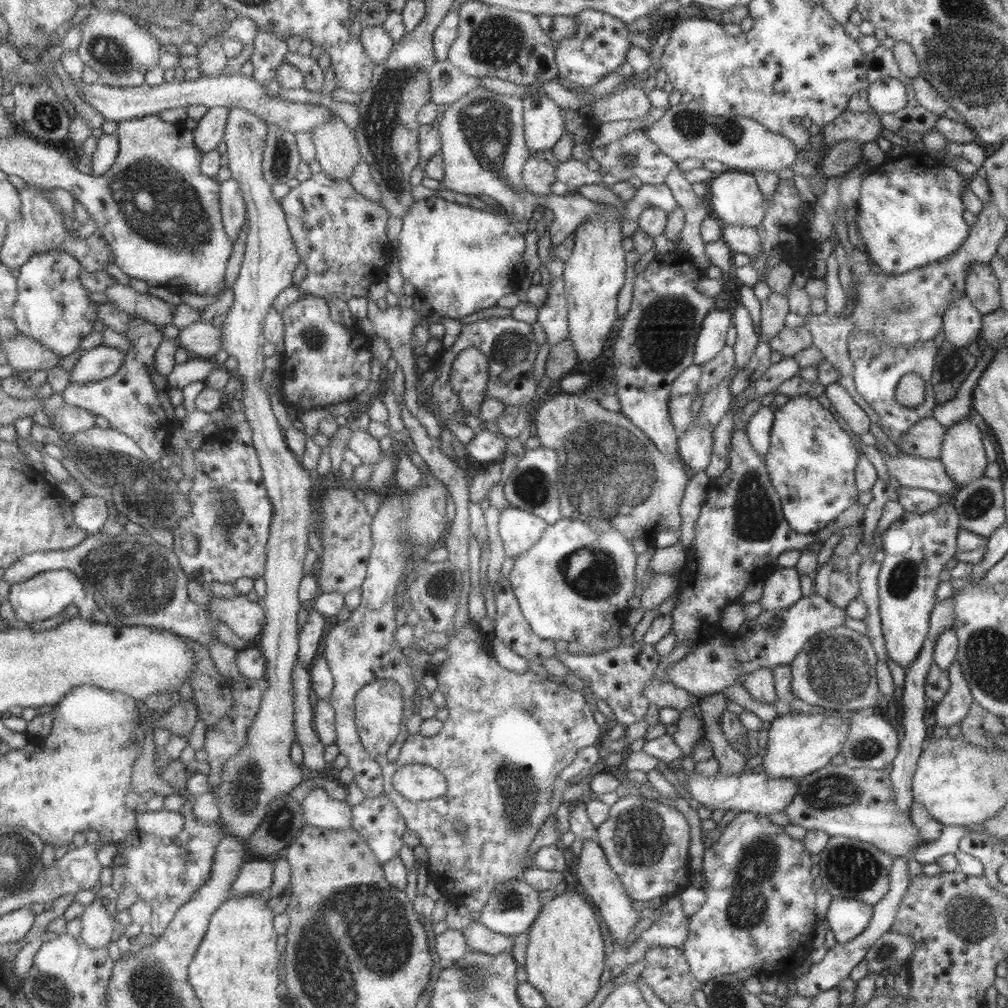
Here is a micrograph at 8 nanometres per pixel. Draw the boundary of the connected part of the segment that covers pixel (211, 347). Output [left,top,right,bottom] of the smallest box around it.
[178,321,223,360]

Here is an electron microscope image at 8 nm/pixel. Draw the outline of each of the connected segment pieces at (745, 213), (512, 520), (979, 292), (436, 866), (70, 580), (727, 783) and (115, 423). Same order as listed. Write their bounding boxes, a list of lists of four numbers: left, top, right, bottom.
[[706,170,766,227],[499,507,549,558],[964,263,1000,315],[356,399,599,913],[7,569,99,623],[686,770,798,815],[63,318,174,462]]

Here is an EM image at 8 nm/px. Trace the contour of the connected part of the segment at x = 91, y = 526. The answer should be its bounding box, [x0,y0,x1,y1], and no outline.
[74,496,109,534]

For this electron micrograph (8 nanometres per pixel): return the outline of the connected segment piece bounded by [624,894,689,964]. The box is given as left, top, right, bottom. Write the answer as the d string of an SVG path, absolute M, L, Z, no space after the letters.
M678 895L664 898L660 916L625 950L625 961L639 961L649 946L681 947L687 937L688 922Z

